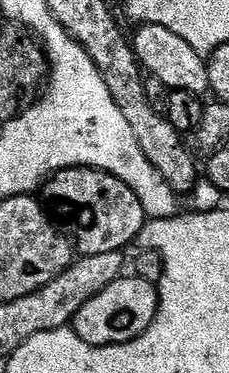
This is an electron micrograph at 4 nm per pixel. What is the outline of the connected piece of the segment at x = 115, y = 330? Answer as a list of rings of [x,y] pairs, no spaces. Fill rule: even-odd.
[[[121,276],[114,280],[114,284],[98,292],[94,300],[86,300],[86,304],[82,304],[74,319],[74,329],[78,336],[82,336],[82,340],[86,340],[86,344],[117,346],[123,342],[133,342],[150,328],[159,308],[157,285],[137,276],[128,277]]]

